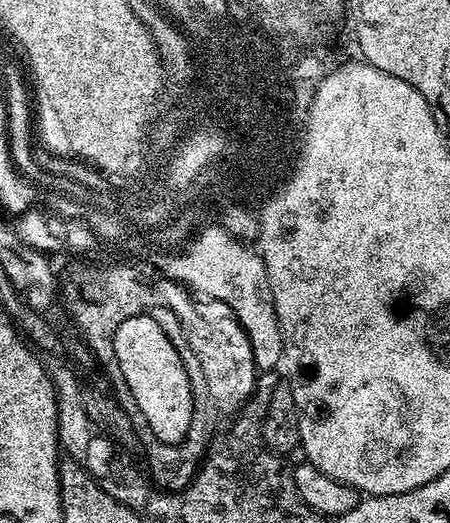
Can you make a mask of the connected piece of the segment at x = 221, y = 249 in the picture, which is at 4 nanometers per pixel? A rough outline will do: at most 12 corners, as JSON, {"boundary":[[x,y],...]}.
{"boundary":[[209,230],[166,263],[226,306],[261,372],[281,365],[281,325],[260,253]]}

